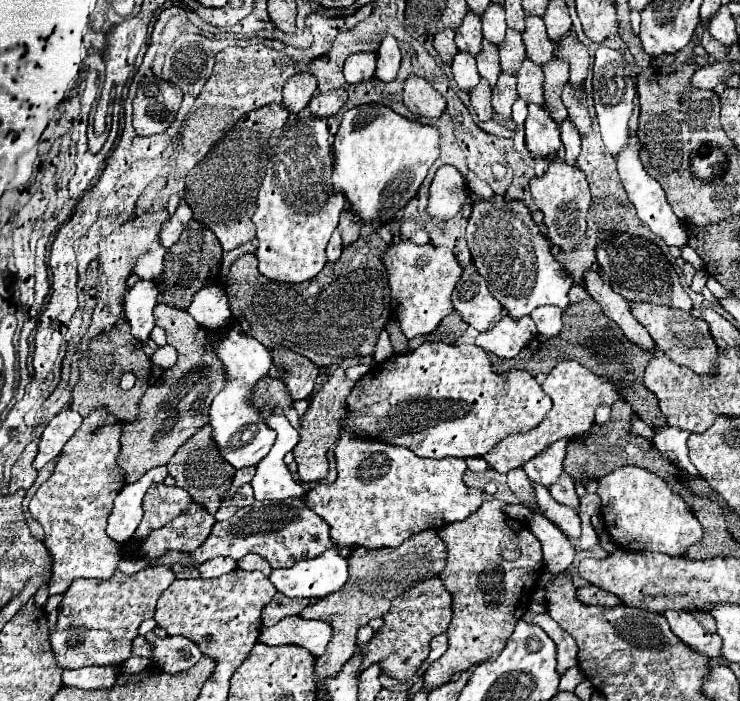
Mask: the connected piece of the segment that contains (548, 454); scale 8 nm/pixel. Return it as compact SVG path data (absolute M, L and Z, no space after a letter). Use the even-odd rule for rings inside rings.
M556 440L556 444L550 444L540 456L534 456L524 464L524 472L530 480L550 486L554 484L562 474L562 462L566 456L566 440Z

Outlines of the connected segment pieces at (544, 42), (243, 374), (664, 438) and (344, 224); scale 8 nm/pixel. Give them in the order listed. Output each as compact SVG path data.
M526 16L526 30L522 34L524 46L526 46L526 56L534 64L544 64L554 58L556 46L546 34L544 20L540 16Z
M234 324L230 332L218 340L216 356L218 360L222 360L222 366L226 372L226 386L222 388L222 392L216 394L208 412L210 426L214 428L214 442L222 450L222 456L234 468L256 466L270 452L276 440L276 432L266 426L260 410L256 408L256 402L252 400L258 380L262 380L272 366L270 352L258 340L248 336L240 328L240 324Z
M662 428L660 432L656 432L654 436L654 446L662 452L662 456L666 456L670 462L674 462L678 468L684 468L686 472L690 474L698 474L698 470L690 464L688 460L688 446L686 446L686 440L688 440L688 432L682 430L682 428Z
M348 208L342 210L338 230L340 230L340 234L342 234L344 246L348 246L348 244L352 244L352 242L356 242L356 240L360 238L360 226L356 224L354 218L356 218L356 216L352 216L352 212L348 212Z

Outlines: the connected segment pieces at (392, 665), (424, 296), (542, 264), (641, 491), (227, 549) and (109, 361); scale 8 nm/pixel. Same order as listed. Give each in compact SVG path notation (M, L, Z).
M438 576L422 580L410 590L396 596L396 602L392 602L392 608L382 616L382 620L384 626L362 648L364 660L360 672L370 664L378 664L382 668L382 674L396 678L400 682L410 682L428 658L430 640L446 632L452 620L452 596L448 594Z
M400 240L390 244L382 252L382 260L388 272L388 284L392 292L392 320L398 322L400 330L408 340L424 334L432 334L442 318L446 318L452 308L452 290L462 274L462 268L450 248L438 248L432 244L416 246L410 240Z
M496 194L488 200L478 200L466 224L466 244L472 252L474 266L486 278L492 296L508 316L518 320L544 304L554 304L562 312L568 310L568 292L574 286L572 274L552 256L550 240L534 224L532 214L522 202Z
M624 466L600 478L598 494L602 498L600 516L610 538L624 550L650 550L668 556L684 556L688 548L702 540L702 526L688 508L688 504L670 490L670 486L656 474Z
M254 500L250 506L238 510L232 518L216 522L210 536L190 556L194 562L206 562L216 556L228 556L240 560L244 554L260 554L272 568L290 568L300 560L320 556L324 550L334 548L342 556L350 556L354 548L338 548L328 536L328 524L308 510L304 500Z
M120 322L110 332L102 332L96 338L92 338L88 350L82 352L78 360L78 370L80 370L80 378L72 388L72 404L70 404L72 410L86 416L86 412L92 408L108 408L108 412L112 412L118 420L126 420L126 422L136 420L138 402L134 402L134 392L124 392L120 388L120 378L124 372L132 372L138 378L136 386L140 384L140 396L144 396L148 388L148 376L152 364L150 358L144 354L140 340L136 340L130 334L128 322Z

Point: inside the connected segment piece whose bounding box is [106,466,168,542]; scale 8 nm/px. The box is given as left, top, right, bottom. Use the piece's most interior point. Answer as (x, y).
(127, 513)

